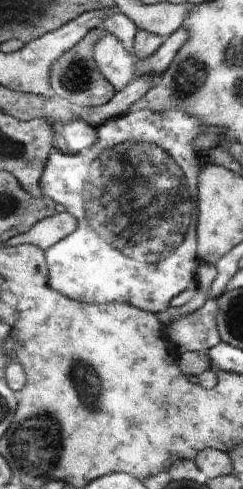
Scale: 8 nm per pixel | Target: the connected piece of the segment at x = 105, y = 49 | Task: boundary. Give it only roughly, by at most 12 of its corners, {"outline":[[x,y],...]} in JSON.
{"outline":[[107,31],[95,46],[100,73],[119,90],[138,74],[136,60]]}

